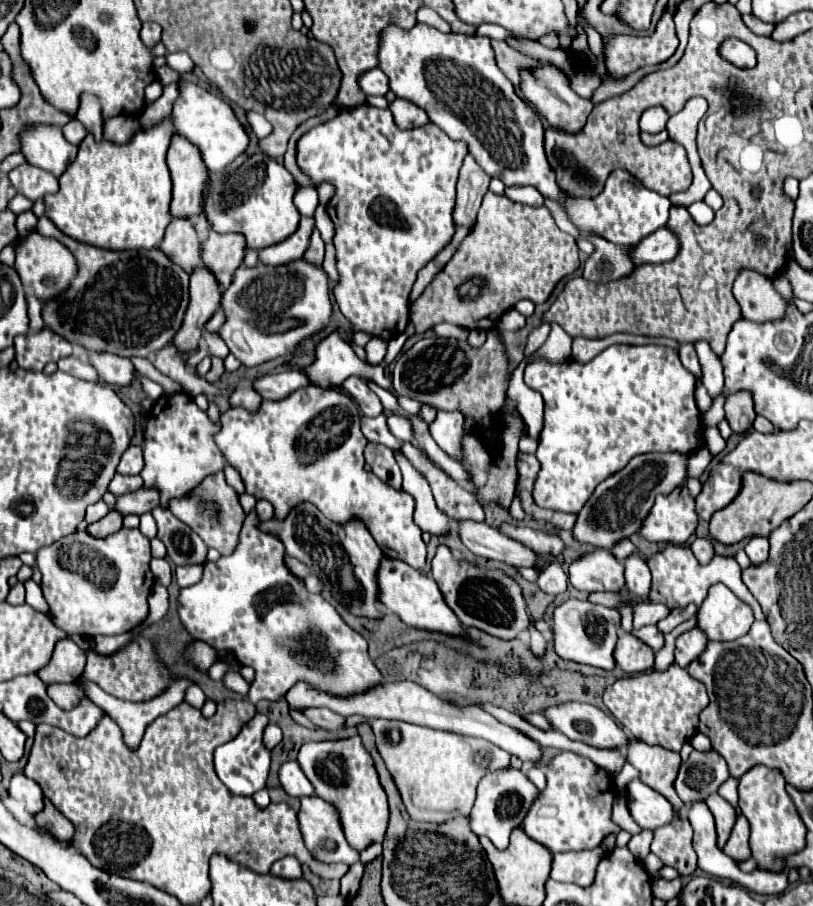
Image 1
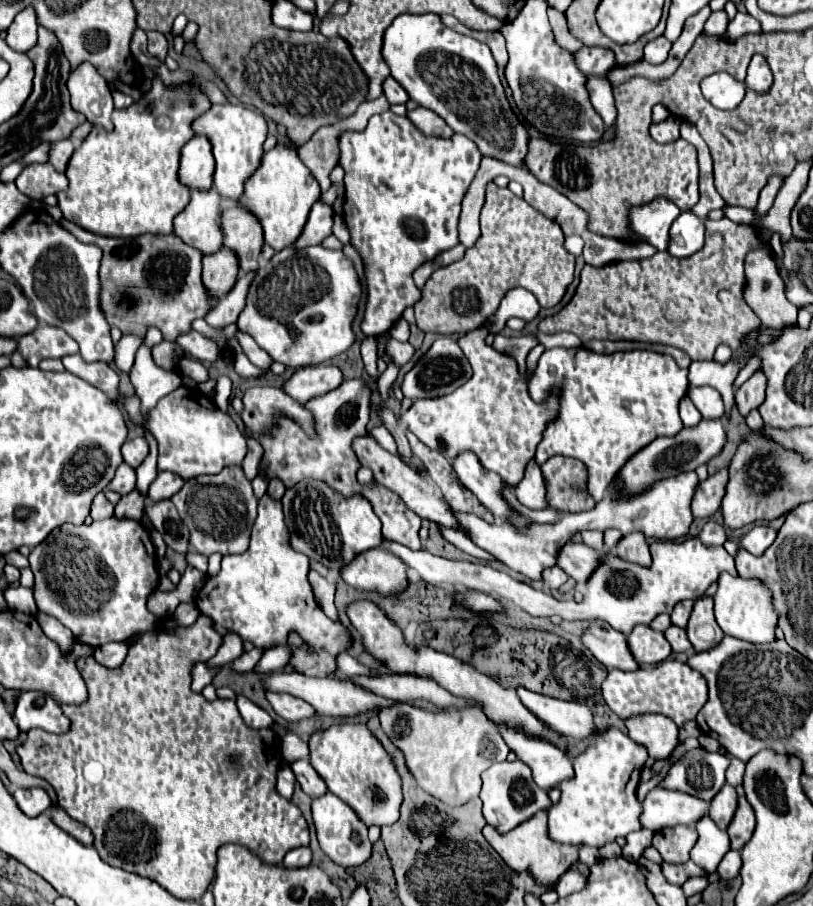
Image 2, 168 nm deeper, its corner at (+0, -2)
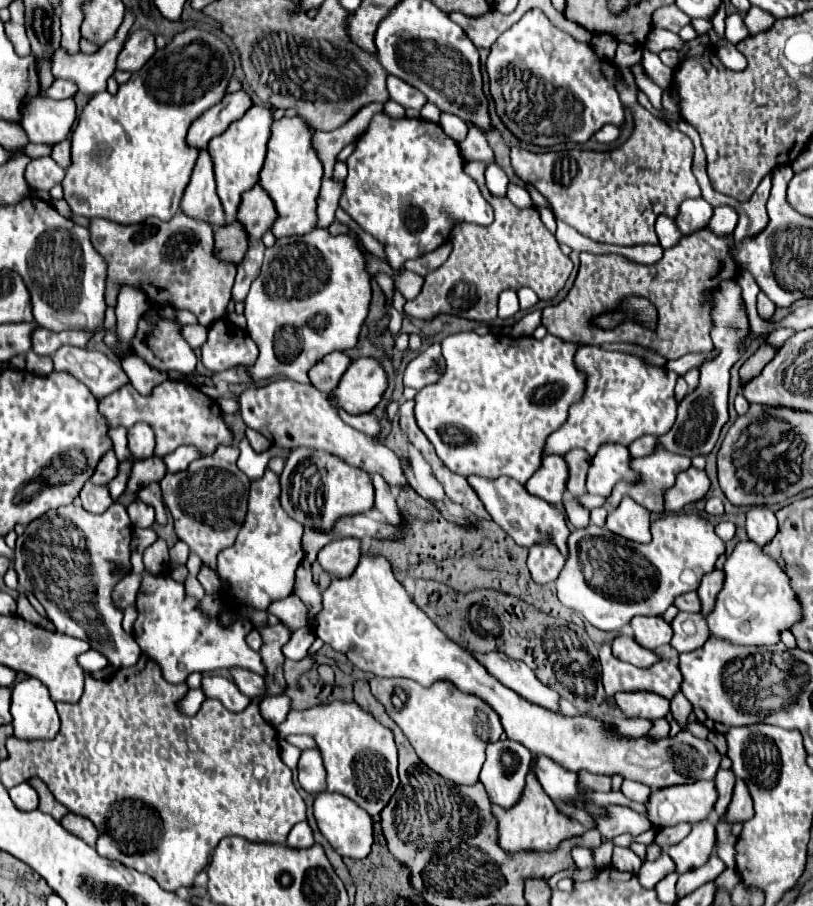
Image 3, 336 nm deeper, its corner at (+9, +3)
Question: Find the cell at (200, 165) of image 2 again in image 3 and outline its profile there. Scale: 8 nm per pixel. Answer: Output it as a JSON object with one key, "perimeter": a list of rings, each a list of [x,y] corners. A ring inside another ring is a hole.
{"perimeter":[[[231,79],[226,89],[225,98],[211,106],[205,114],[201,114],[197,120],[193,120],[193,126],[187,134],[187,144],[197,150],[207,150],[207,144],[217,134],[225,132],[231,122],[241,118],[245,110],[251,106],[249,96],[241,89],[241,82]],[[238,91],[239,92],[236,92]],[[232,93],[233,94],[229,94]]]}

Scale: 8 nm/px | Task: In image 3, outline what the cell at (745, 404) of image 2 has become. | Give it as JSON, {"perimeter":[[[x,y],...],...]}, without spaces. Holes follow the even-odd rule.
{"perimeter":[[[761,344],[761,346],[759,346],[759,350],[757,350],[753,356],[749,356],[749,358],[743,362],[743,366],[739,368],[741,386],[743,386],[743,384],[747,384],[747,382],[751,382],[753,378],[757,378],[757,376],[761,374],[763,366],[773,358],[773,354],[775,354],[775,352],[777,352],[777,350],[775,350],[773,346],[765,346],[765,344]]]}

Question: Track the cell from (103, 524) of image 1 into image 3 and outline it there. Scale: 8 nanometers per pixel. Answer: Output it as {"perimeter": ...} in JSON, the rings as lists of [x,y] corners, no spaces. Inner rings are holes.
{"perimeter":[[[143,458],[137,460],[131,468],[125,494],[137,494],[143,486],[151,482],[159,482],[165,476],[165,464],[159,458]]]}

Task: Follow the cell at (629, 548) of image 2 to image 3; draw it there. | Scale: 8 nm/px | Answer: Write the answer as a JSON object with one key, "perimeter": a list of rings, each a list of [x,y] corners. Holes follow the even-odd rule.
{"perimeter":[[[623,498],[617,510],[613,510],[607,516],[607,528],[613,534],[619,534],[627,540],[639,542],[639,544],[649,544],[651,534],[649,534],[649,524],[651,516],[645,512],[643,506],[633,502],[631,498]]]}

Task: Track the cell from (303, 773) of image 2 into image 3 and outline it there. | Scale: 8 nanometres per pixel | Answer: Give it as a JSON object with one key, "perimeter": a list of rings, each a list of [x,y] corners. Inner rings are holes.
{"perimeter":[[[317,748],[301,752],[297,770],[299,770],[299,784],[301,784],[301,788],[305,792],[319,794],[319,792],[323,792],[327,788],[327,784],[325,784],[325,768],[323,768],[321,754],[319,754]]]}

